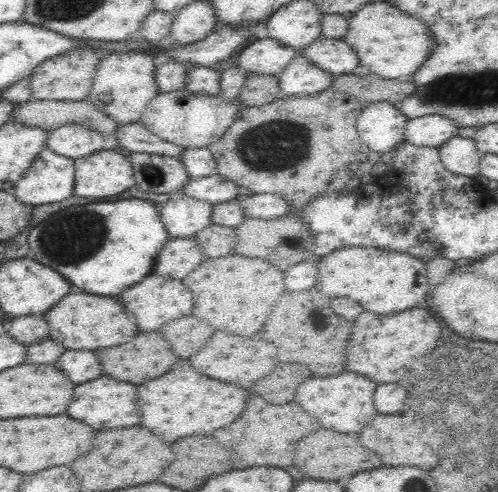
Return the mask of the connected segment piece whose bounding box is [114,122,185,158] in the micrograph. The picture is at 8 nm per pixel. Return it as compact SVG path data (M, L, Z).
M140 122L119 125L114 137L120 150L127 154L148 153L179 158L185 149L152 134Z

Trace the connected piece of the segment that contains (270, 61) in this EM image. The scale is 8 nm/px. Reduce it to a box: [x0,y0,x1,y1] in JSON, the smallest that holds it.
[238,39,296,76]

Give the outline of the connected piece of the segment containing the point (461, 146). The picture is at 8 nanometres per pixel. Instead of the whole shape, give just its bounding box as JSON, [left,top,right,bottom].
[438,136,482,178]

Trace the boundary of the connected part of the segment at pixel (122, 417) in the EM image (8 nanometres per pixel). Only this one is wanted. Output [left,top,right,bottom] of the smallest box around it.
[66,376,140,430]

